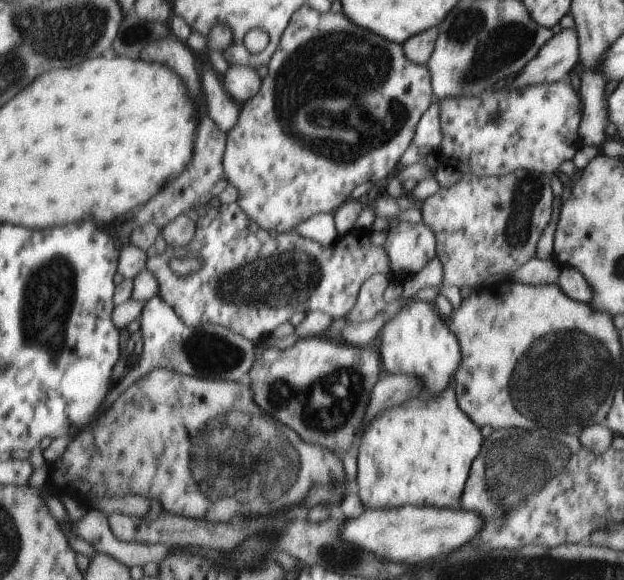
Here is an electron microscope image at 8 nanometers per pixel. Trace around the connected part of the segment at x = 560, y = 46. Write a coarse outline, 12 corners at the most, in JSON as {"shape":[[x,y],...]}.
{"shape":[[562,28],[505,83],[567,80],[581,58],[576,28]]}

